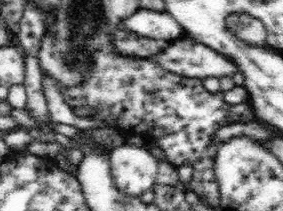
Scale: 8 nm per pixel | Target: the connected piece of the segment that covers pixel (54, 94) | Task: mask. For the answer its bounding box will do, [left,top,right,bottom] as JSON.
[41,74,108,130]

